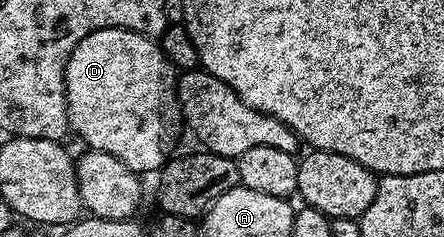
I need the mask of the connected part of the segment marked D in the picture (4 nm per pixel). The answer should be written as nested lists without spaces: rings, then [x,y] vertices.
[[[111,26],[95,30],[76,45],[64,73],[64,91],[68,97],[68,120],[71,129],[85,143],[85,147],[110,152],[126,168],[143,172],[159,171],[169,161],[176,142],[176,133],[182,130],[180,101],[176,99],[178,71],[169,62],[163,50],[147,34],[126,30],[123,26]]]

